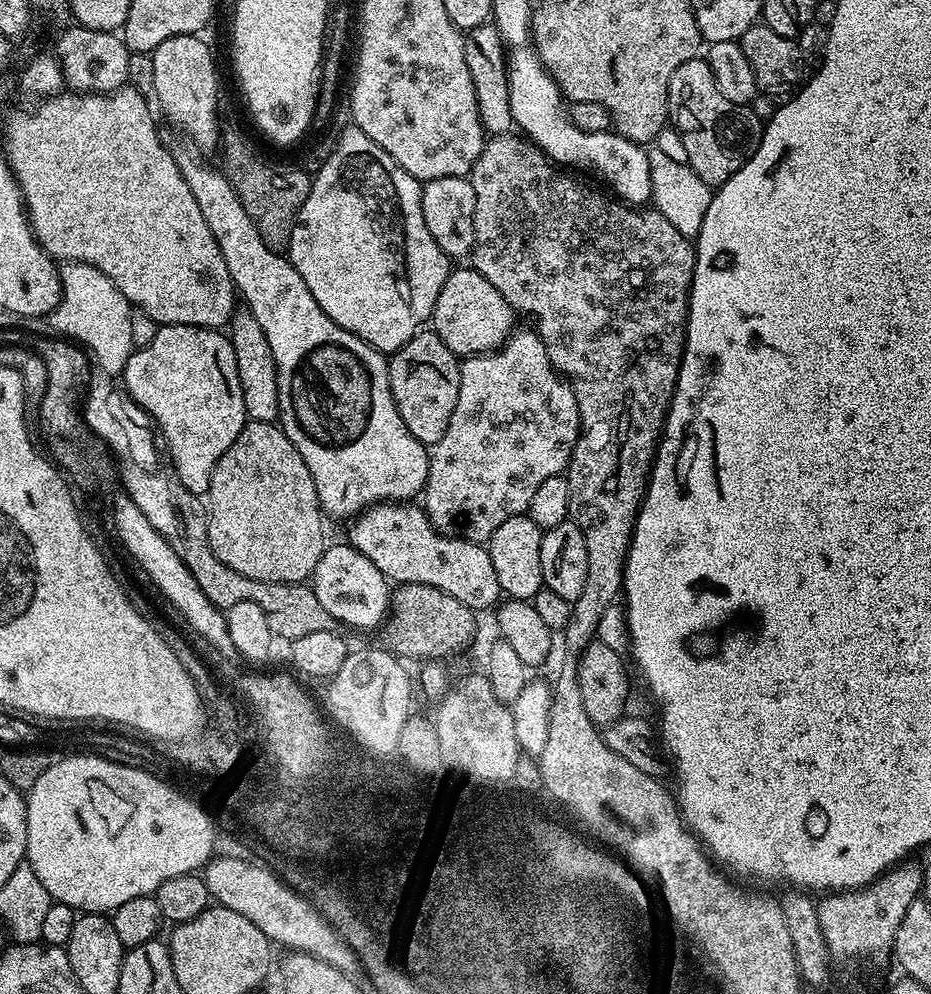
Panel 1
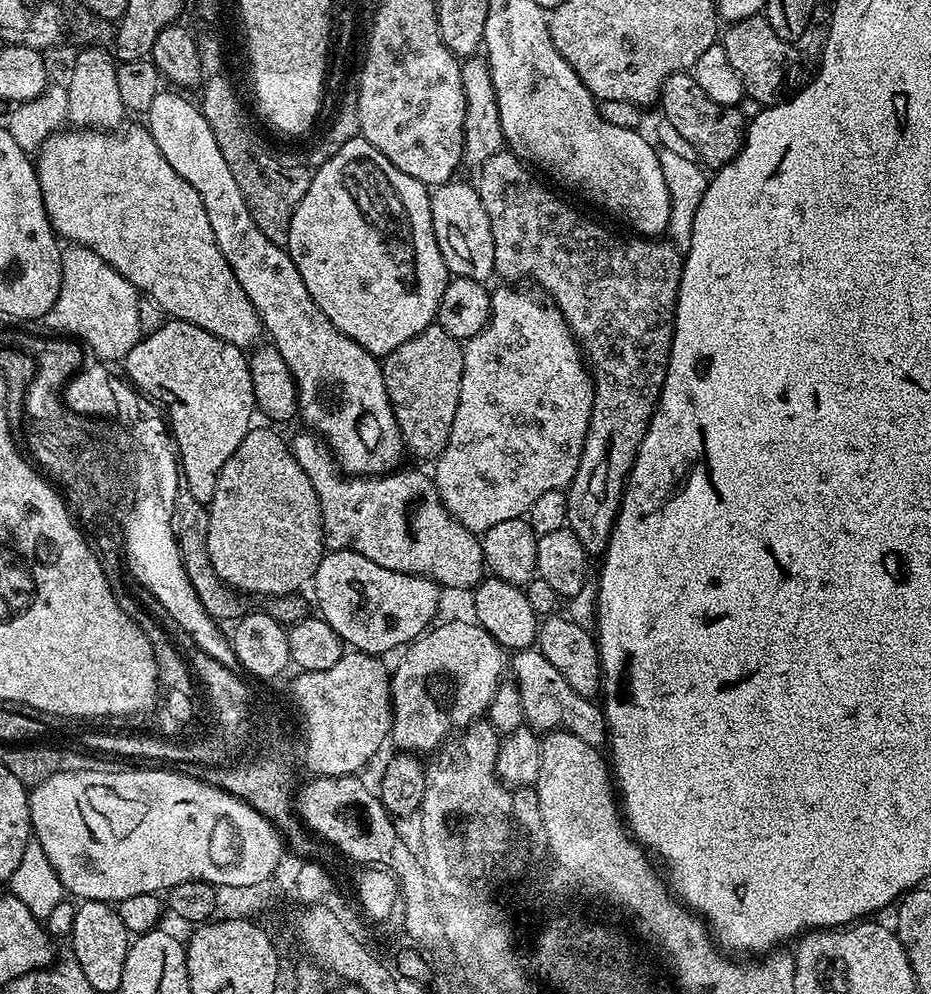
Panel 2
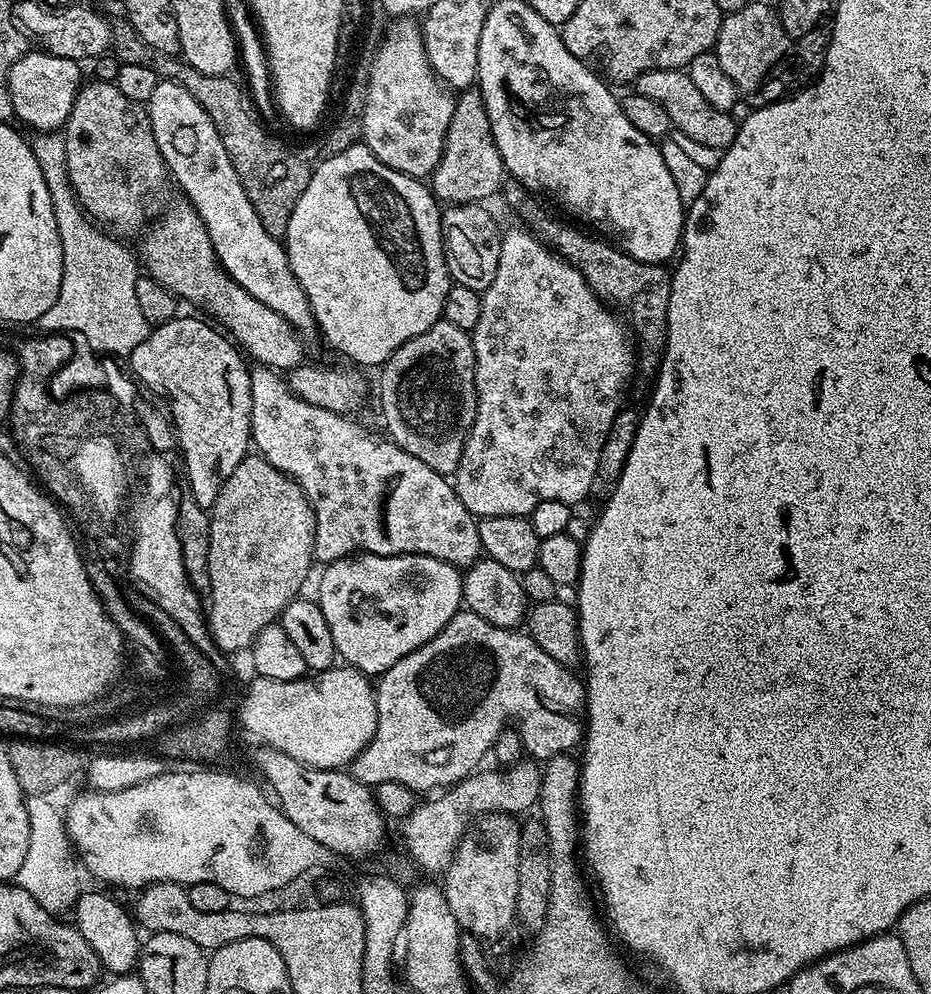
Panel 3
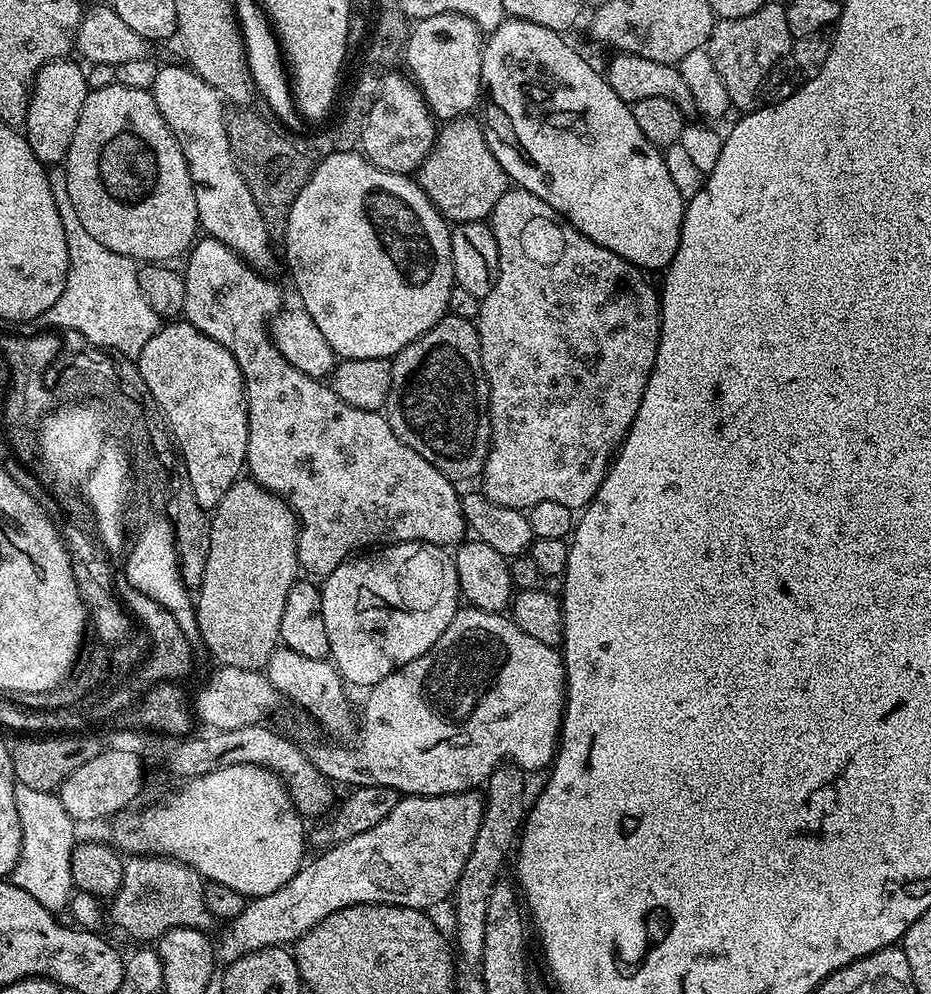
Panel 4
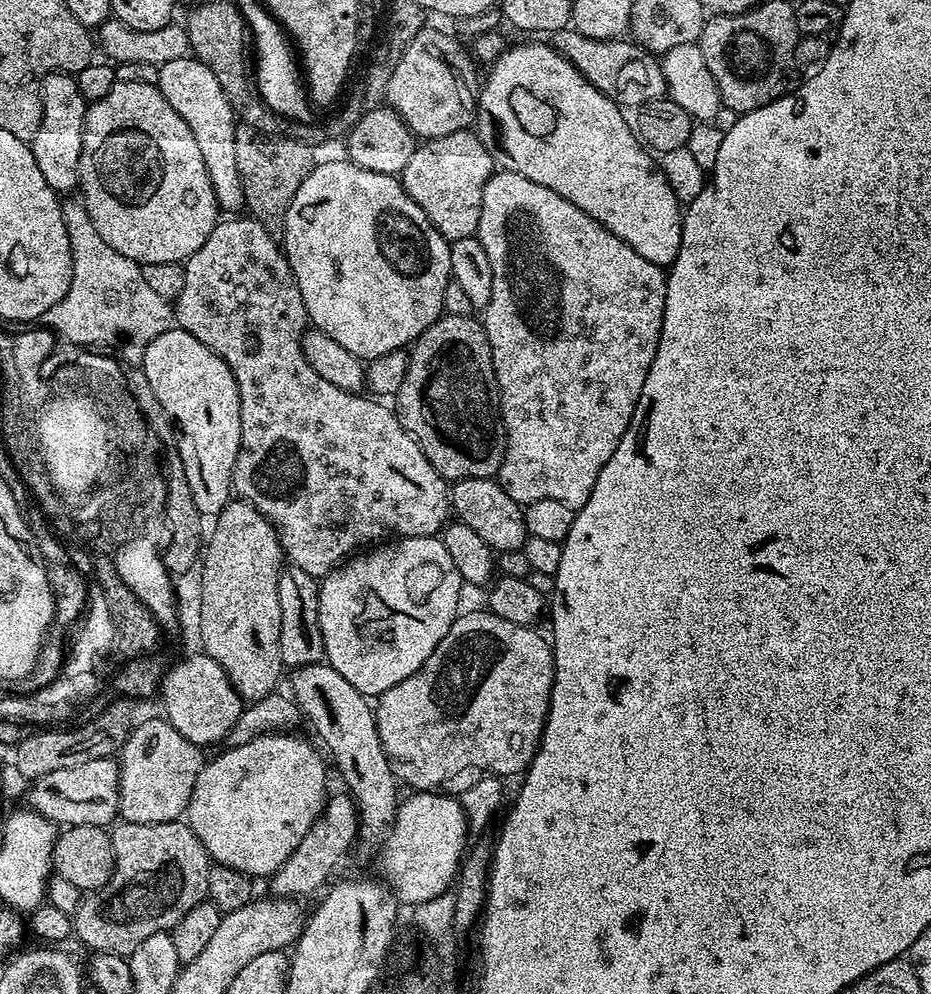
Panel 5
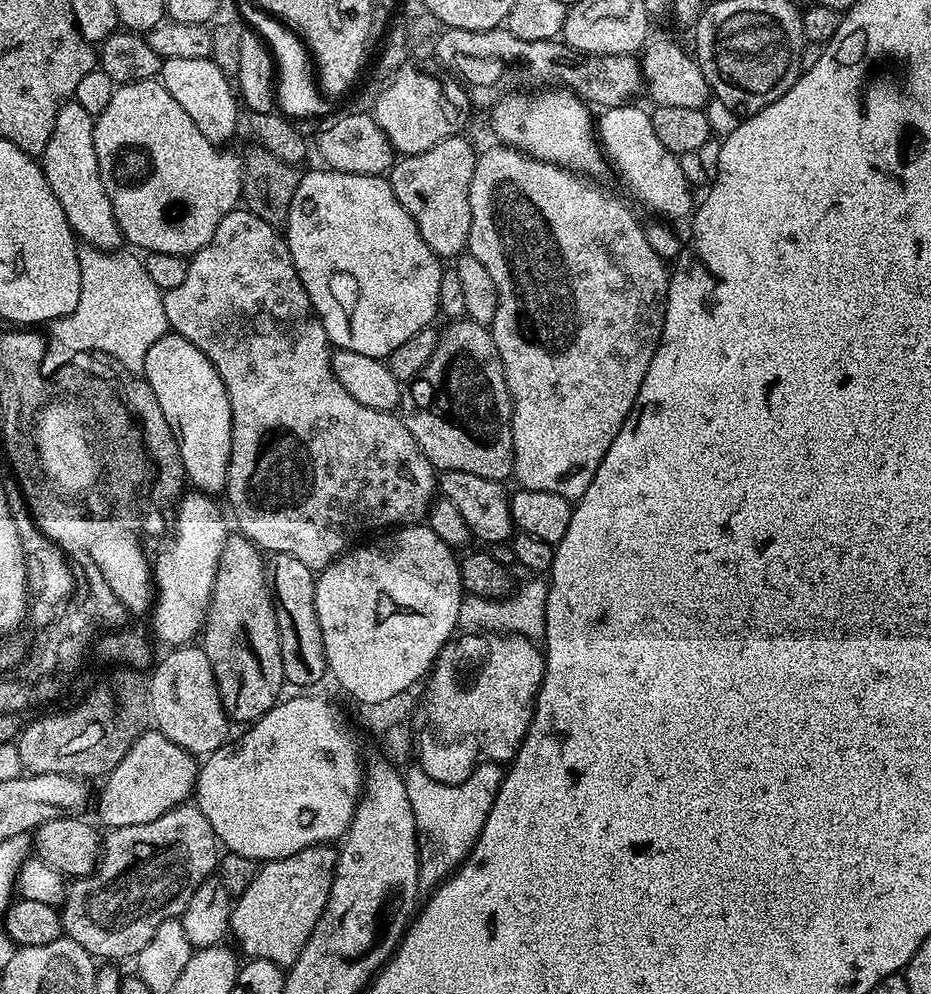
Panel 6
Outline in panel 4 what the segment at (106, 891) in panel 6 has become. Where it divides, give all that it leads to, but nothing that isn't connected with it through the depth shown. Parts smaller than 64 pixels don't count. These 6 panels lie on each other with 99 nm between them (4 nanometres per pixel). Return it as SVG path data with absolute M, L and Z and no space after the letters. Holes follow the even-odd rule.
M136 854L124 860L122 886L111 897L112 920L132 940L152 940L172 928L211 929L214 921L204 905L204 877L188 864L166 856Z

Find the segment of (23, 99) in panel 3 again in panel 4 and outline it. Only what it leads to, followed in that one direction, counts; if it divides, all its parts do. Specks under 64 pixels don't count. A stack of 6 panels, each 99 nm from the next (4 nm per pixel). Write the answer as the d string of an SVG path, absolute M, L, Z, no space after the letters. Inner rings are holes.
M71 59L54 60L44 64L33 80L29 97L28 116L22 125L30 150L45 166L63 165L70 150L70 138L74 138L74 126L78 126L78 114L90 91L83 70Z

